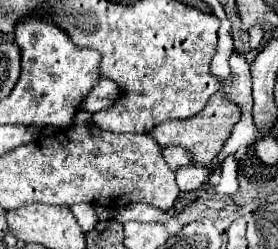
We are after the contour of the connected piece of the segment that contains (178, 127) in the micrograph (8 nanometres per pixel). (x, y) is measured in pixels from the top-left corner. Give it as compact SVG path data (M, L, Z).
M220 89L218 93L214 93L208 101L208 105L194 117L184 119L184 121L166 121L162 125L158 125L156 129L150 131L150 135L158 141L160 147L164 145L184 145L184 149L188 149L194 157L196 157L196 165L210 165L216 161L216 155L220 153L222 145L226 143L226 139L232 133L232 127L240 121L242 117L242 109L224 97L224 91Z

